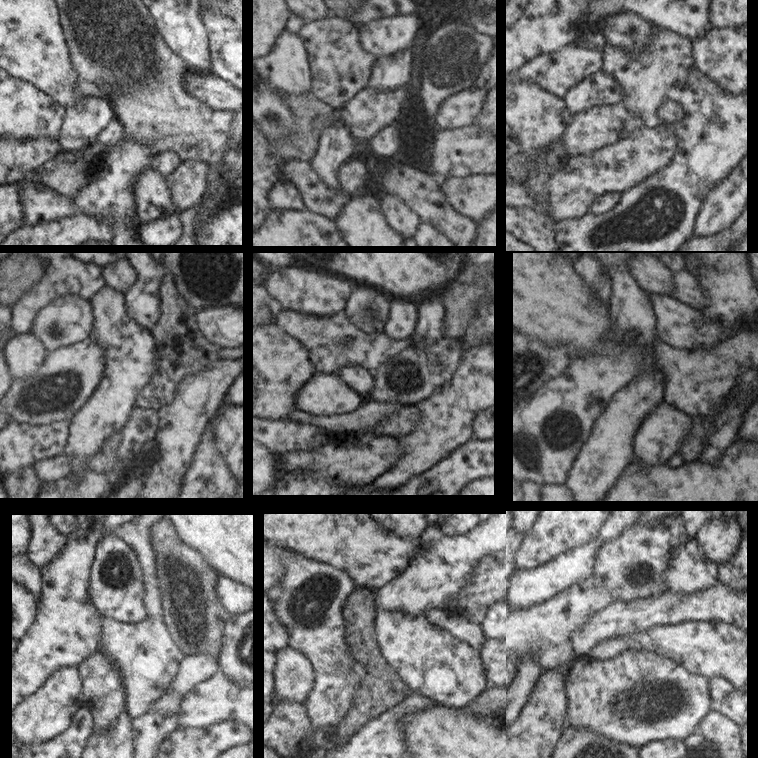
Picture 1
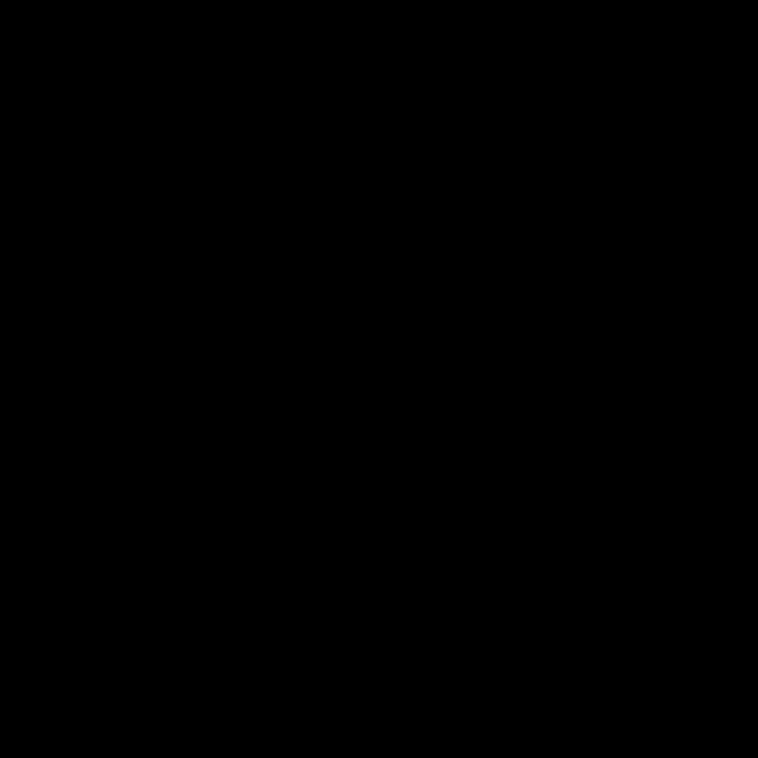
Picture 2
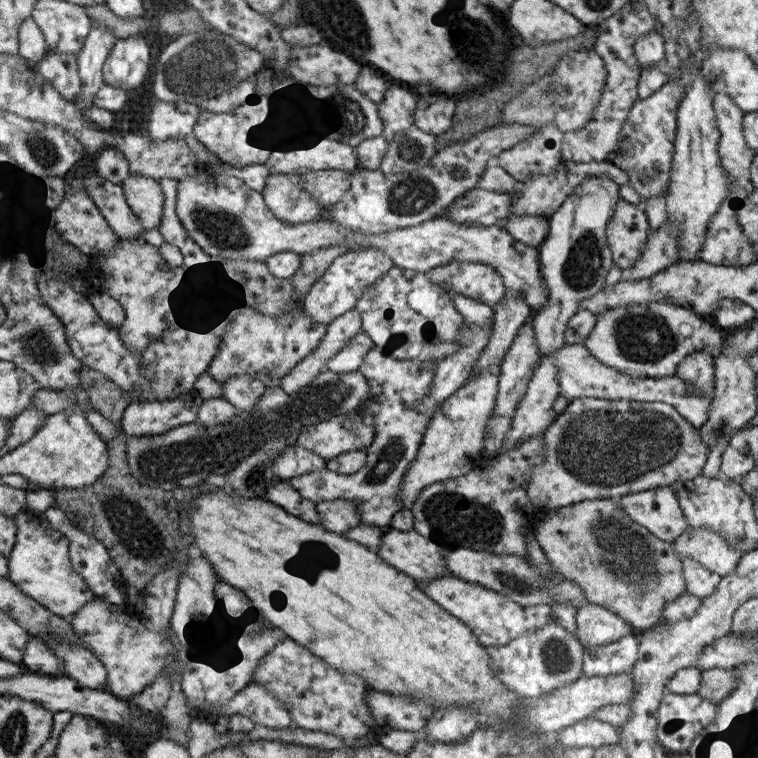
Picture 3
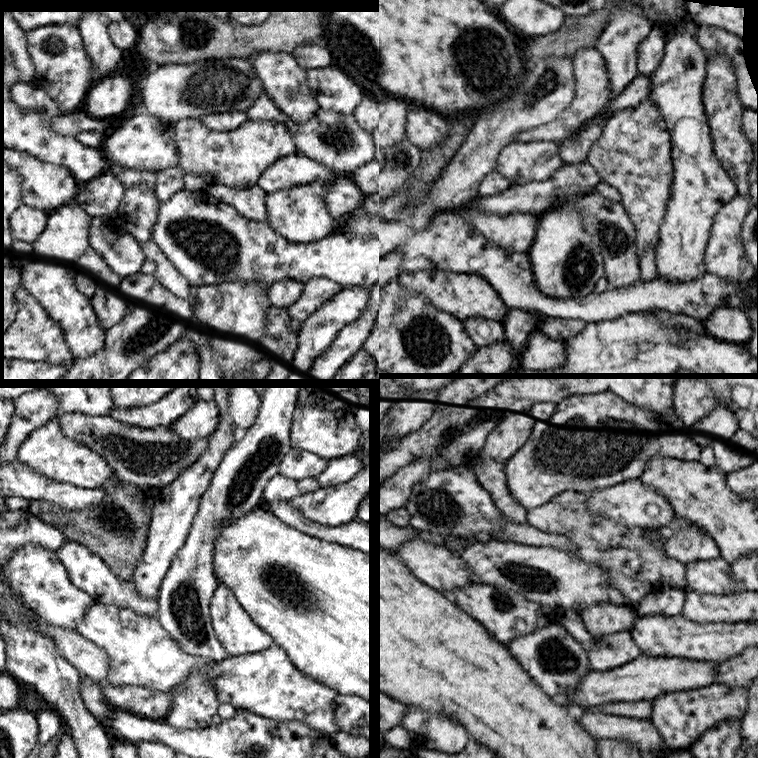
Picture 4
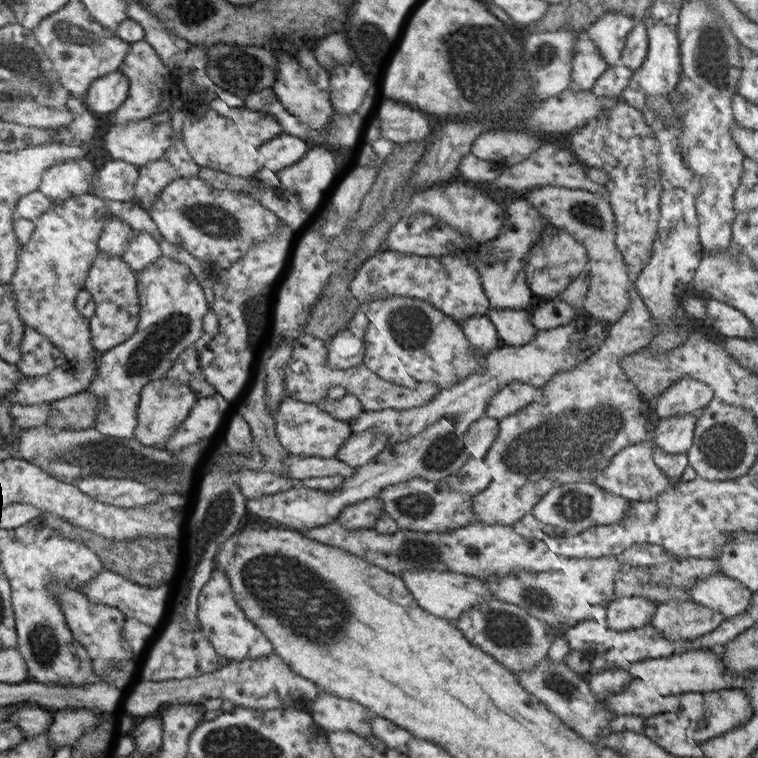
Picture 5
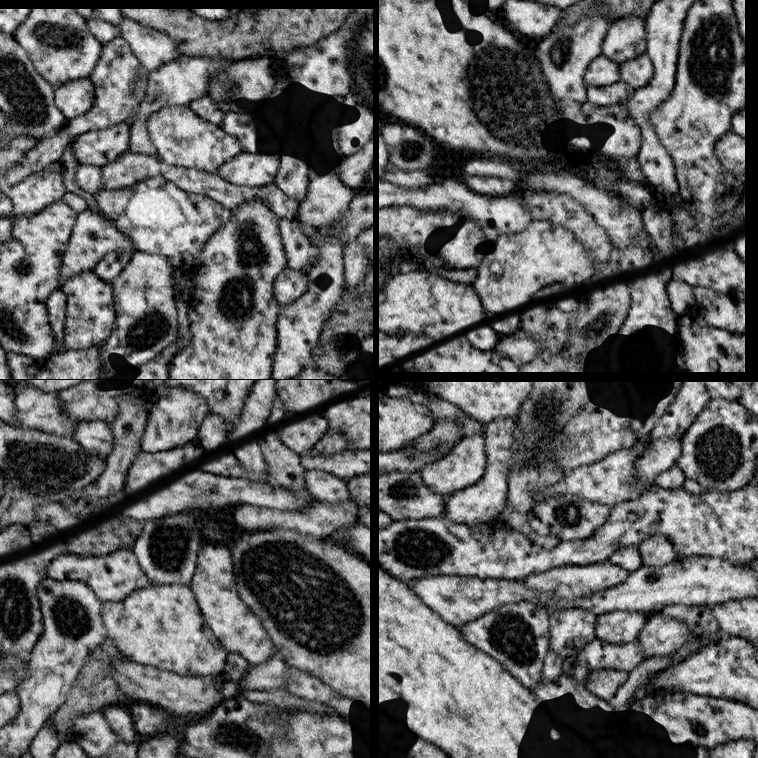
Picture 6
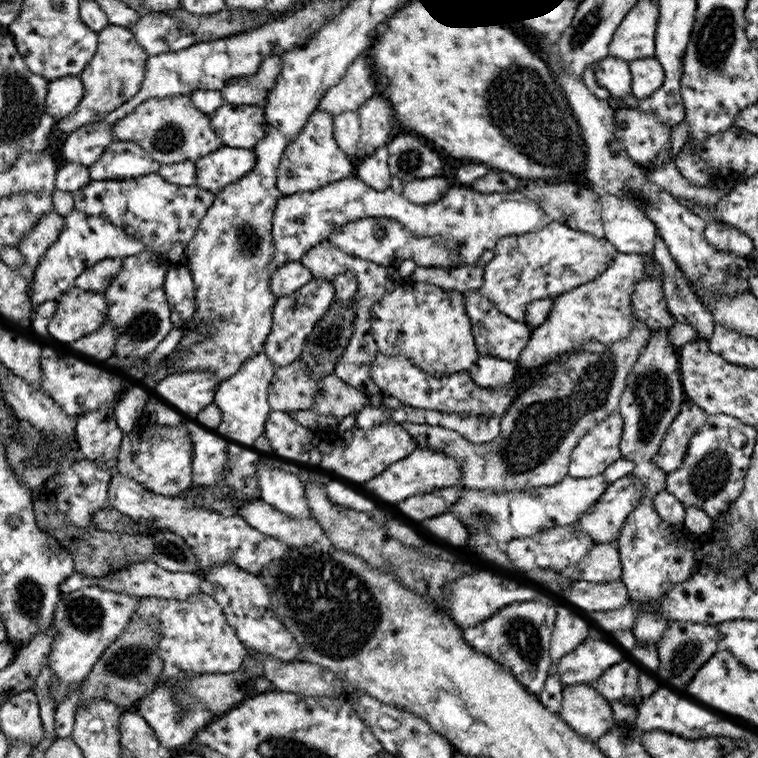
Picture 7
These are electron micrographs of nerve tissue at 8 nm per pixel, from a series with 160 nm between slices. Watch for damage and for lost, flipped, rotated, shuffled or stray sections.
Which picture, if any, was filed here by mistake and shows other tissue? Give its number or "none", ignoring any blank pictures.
none

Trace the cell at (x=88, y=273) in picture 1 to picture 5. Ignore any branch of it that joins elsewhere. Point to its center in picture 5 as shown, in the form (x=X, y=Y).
(x=526, y=8)

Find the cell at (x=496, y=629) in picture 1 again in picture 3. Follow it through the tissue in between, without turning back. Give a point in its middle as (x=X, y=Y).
(x=244, y=392)

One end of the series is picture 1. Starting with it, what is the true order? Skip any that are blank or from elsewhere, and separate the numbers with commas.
1, 3, 4, 5, 6, 7

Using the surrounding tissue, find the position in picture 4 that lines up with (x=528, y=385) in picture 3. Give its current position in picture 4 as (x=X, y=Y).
(x=527, y=392)

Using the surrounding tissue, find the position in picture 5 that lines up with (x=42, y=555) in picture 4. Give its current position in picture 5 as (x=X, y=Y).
(x=66, y=567)

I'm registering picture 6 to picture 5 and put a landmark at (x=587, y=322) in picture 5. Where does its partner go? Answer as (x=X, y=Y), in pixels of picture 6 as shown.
(x=580, y=309)

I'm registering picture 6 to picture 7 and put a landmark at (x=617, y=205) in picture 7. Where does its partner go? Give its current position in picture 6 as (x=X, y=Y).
(x=612, y=209)

